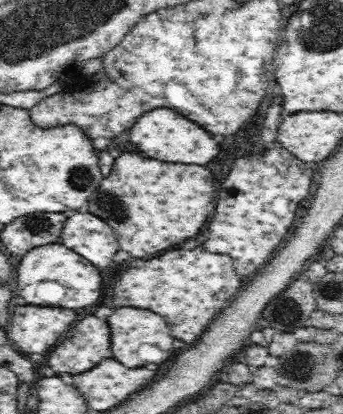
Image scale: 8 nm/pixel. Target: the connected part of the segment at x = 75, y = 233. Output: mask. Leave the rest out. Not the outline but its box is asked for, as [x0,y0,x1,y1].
[61,212,117,268]

